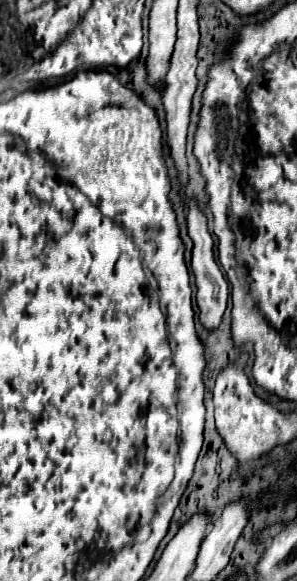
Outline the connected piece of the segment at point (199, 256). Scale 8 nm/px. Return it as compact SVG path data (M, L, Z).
M189 198L189 214L187 214L187 228L189 228L189 238L193 240L193 260L191 268L195 274L195 284L197 284L197 304L201 310L201 322L205 328L213 330L219 326L221 316L227 308L227 296L229 296L229 284L225 276L221 274L215 258L213 258L213 238L207 228L207 216L201 210L199 202L195 198Z

